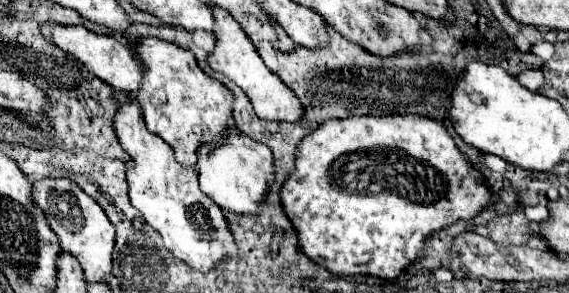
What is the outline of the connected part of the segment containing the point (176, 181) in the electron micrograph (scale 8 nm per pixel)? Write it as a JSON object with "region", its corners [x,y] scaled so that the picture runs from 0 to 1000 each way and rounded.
{"region":[[[207,328],[204,341],[207,375],[200,389],[197,437],[214,505],[236,546],[236,567],[225,580],[232,703],[246,717],[271,785],[281,792],[288,840],[348,928],[369,928],[380,894],[390,894],[397,874],[415,874],[418,853],[408,826],[401,758],[383,696],[376,696],[351,648],[348,587],[337,567],[316,560],[306,532],[306,505],[295,498],[281,464],[260,451],[243,348],[214,348]]]}

